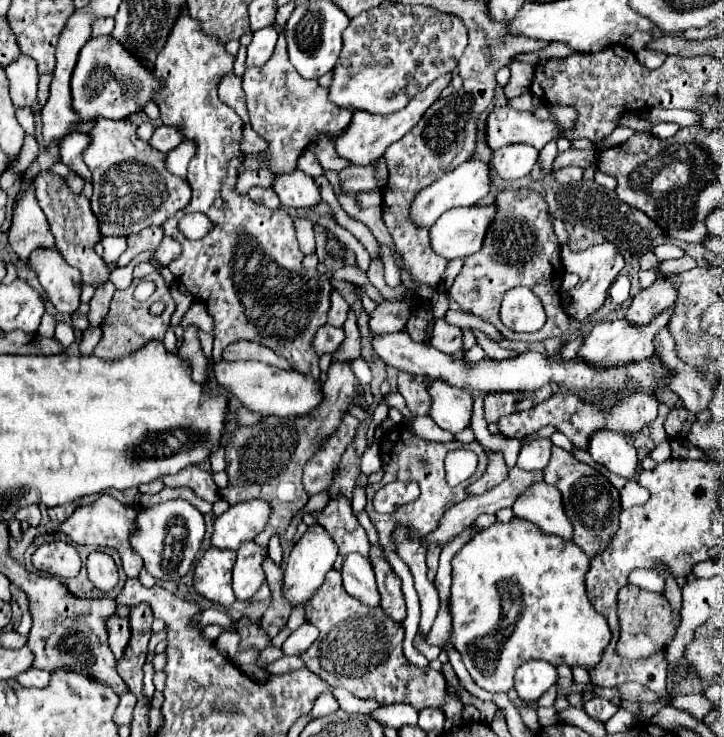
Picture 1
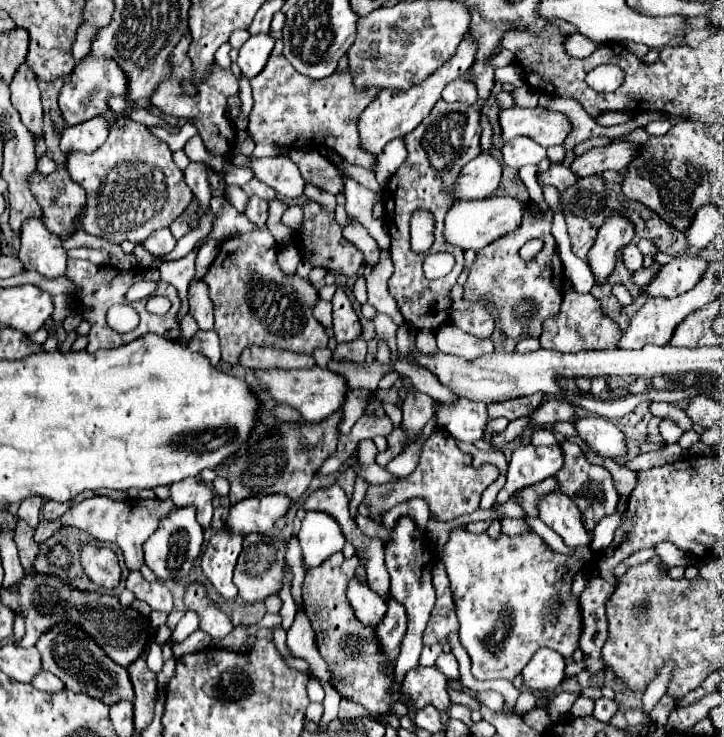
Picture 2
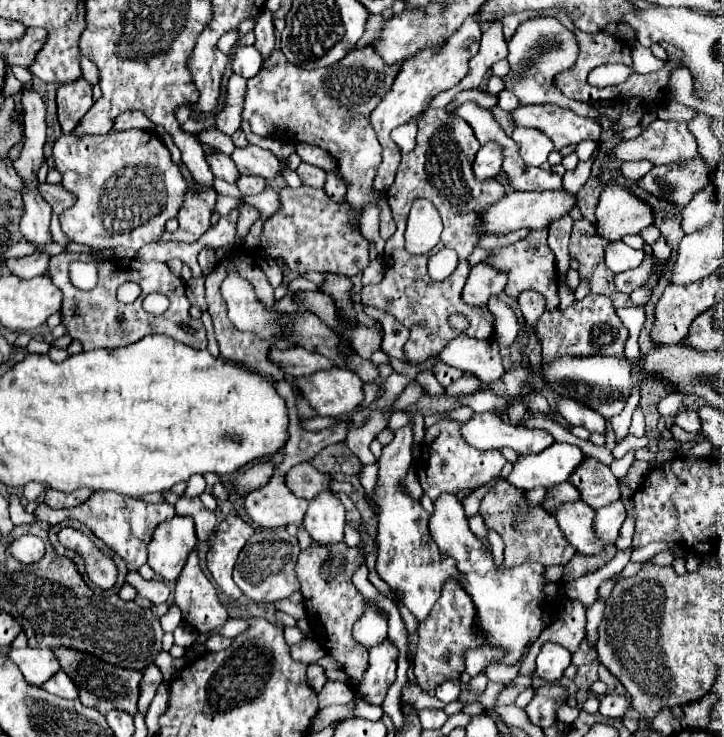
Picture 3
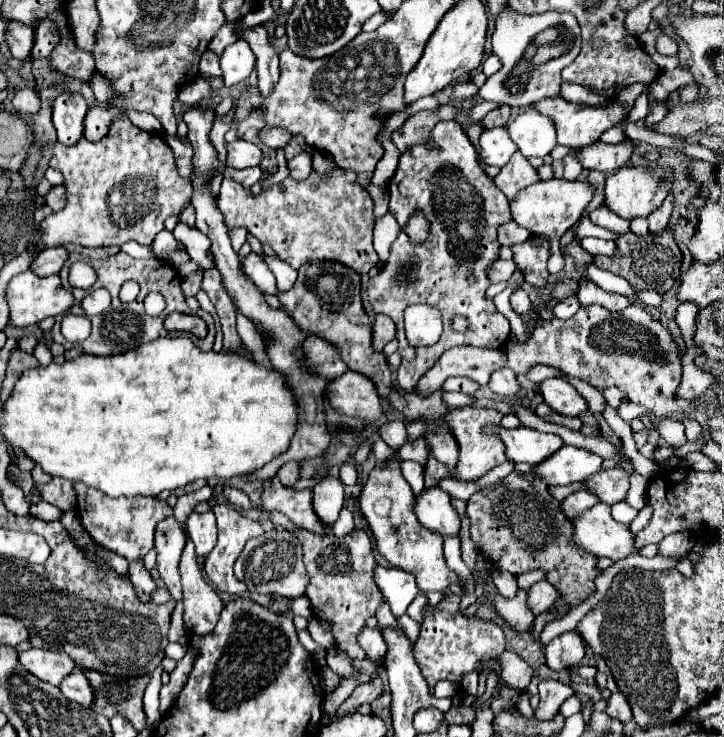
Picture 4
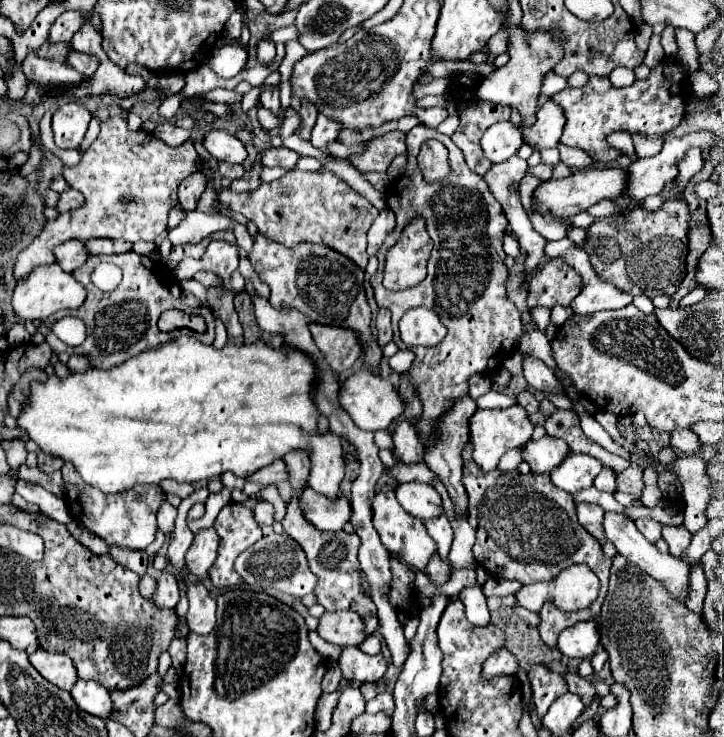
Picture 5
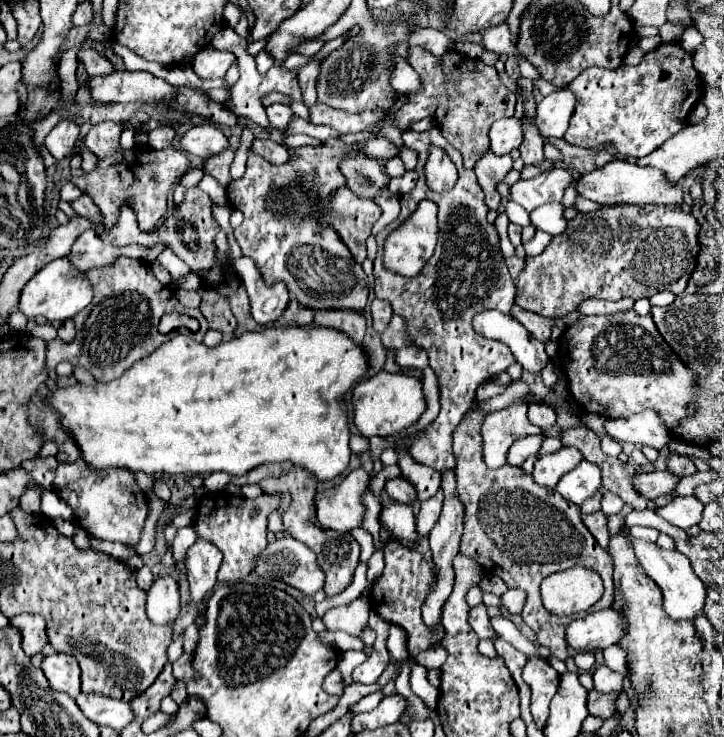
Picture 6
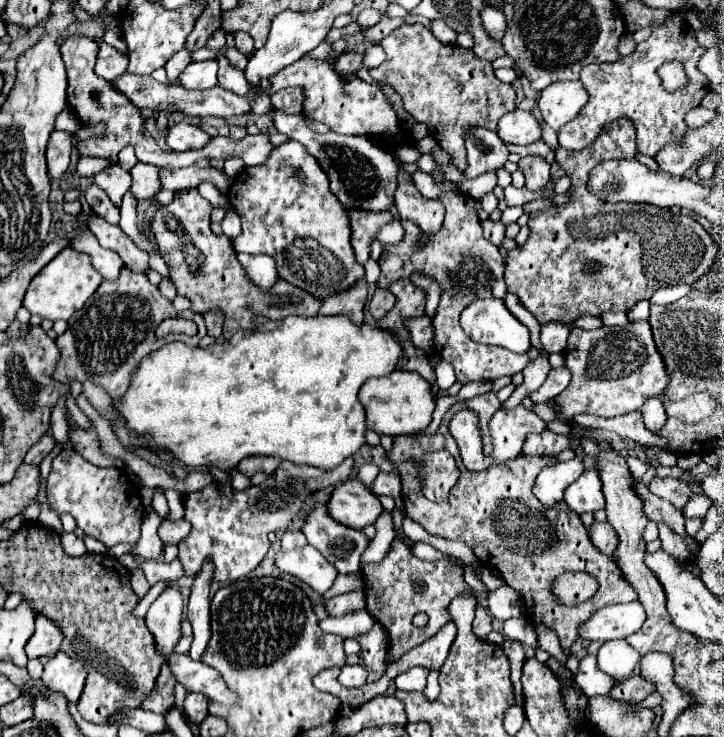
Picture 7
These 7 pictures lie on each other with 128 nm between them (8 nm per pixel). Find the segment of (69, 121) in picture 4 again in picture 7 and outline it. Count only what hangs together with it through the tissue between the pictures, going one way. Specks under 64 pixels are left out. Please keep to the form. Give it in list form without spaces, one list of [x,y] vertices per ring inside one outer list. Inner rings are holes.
[[[54,130],[50,134],[46,160],[48,160],[48,176],[52,180],[60,180],[64,172],[70,166],[70,154],[72,154],[72,136],[68,132]]]

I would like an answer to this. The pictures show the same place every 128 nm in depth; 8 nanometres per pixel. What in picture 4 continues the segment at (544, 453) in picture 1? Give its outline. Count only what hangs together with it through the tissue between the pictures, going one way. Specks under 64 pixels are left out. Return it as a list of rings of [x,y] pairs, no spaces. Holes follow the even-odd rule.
[[[625,403],[619,406],[618,415],[630,423],[634,418],[639,418],[642,414],[648,414],[648,410],[643,406],[634,403]],[[562,446],[544,464],[536,466],[534,472],[546,484],[568,486],[572,482],[584,482],[600,470],[602,458],[576,446]]]

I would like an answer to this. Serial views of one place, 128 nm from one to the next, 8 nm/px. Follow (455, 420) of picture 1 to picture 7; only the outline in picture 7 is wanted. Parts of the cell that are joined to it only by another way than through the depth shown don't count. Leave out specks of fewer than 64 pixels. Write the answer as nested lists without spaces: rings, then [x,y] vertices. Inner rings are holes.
[[[580,458],[560,462],[560,464],[556,464],[556,468],[546,468],[536,478],[534,496],[546,508],[554,508],[556,504],[560,504],[564,500],[564,490],[570,484],[574,484],[582,472],[584,472],[584,466],[582,466]]]

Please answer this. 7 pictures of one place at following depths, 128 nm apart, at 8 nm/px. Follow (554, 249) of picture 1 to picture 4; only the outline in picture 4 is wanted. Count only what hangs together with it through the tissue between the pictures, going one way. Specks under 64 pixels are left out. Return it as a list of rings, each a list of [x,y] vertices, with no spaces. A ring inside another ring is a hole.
[[[530,236],[524,244],[512,246],[514,262],[526,276],[526,282],[532,286],[546,286],[546,262],[550,256],[548,248],[550,244],[548,240],[544,240],[544,236]]]

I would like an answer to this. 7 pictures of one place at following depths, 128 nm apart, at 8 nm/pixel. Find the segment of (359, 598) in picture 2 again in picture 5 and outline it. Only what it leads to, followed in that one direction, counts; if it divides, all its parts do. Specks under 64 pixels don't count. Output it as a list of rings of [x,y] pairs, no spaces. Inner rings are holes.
[[[346,646],[340,654],[340,668],[344,678],[354,678],[360,682],[378,682],[384,676],[388,662],[382,654],[370,656],[358,646]]]

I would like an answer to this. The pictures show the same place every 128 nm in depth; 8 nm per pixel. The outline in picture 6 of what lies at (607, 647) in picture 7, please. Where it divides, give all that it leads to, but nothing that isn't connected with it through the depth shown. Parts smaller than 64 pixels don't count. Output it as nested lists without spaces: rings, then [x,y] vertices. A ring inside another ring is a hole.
[[[618,644],[604,648],[604,664],[606,664],[610,670],[622,674],[622,676],[628,676],[628,674],[630,674],[630,672],[628,672],[628,666],[630,666],[628,652],[626,652],[622,646],[618,646]]]

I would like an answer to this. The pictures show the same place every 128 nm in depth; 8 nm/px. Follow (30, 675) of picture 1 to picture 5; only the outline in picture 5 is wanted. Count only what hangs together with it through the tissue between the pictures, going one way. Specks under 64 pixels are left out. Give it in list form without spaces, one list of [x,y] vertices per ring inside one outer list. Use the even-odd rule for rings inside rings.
[[[78,680],[72,688],[72,698],[84,712],[102,720],[112,718],[110,692],[106,688],[100,688],[100,684],[96,684],[94,680]]]

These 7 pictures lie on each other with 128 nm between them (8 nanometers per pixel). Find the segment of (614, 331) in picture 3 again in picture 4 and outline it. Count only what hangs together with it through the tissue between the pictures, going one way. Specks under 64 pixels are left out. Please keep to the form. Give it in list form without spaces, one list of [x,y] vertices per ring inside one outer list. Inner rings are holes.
[[[632,304],[622,312],[610,312],[602,306],[582,306],[572,318],[542,322],[528,344],[508,342],[504,348],[486,350],[476,346],[456,346],[444,352],[440,360],[420,380],[420,394],[432,394],[450,376],[468,376],[478,384],[488,384],[490,374],[498,368],[512,368],[516,374],[526,374],[530,366],[546,364],[560,368],[566,376],[582,378],[596,390],[604,392],[610,386],[622,390],[630,402],[644,406],[650,418],[690,418],[698,408],[708,406],[702,398],[678,398],[676,390],[682,382],[682,352],[672,334],[652,318],[642,306]]]

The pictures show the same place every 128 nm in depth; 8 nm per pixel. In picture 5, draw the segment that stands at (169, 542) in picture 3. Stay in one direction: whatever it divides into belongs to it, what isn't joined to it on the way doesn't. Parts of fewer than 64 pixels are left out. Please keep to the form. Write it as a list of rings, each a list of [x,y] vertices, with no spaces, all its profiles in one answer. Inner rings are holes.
[[[162,500],[160,510],[158,510],[158,528],[160,528],[166,536],[170,536],[170,532],[172,532],[174,518],[176,518],[176,508],[174,508],[168,500]],[[164,572],[164,574],[158,578],[158,584],[156,584],[152,602],[154,602],[158,608],[176,608],[178,598],[180,598],[180,596],[178,596],[178,584],[176,584],[174,574]]]

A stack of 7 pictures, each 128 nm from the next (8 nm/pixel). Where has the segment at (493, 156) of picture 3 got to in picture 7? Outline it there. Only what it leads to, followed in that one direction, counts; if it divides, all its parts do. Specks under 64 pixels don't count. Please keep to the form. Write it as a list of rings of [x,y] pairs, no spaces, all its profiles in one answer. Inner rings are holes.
[[[516,108],[500,118],[498,134],[506,144],[532,144],[542,138],[542,122],[532,114],[532,110]]]

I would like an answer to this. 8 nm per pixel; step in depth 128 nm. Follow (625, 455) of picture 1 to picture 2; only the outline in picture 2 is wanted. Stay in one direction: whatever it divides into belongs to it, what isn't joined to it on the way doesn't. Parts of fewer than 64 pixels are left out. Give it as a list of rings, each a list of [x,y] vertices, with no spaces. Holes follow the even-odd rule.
[[[598,416],[578,418],[576,430],[588,442],[588,446],[592,446],[602,456],[610,456],[616,460],[626,454],[624,434],[606,418],[598,418]]]

